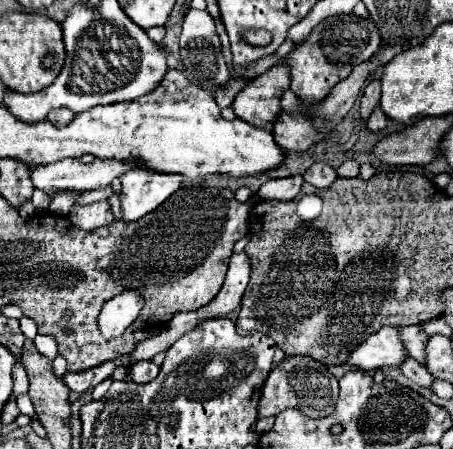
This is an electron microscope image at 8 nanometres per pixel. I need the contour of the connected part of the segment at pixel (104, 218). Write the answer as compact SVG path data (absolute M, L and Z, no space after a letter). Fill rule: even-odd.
M96 202L88 206L72 206L68 214L70 222L82 230L96 230L102 226L110 226L114 222L114 214L110 210L108 202Z

